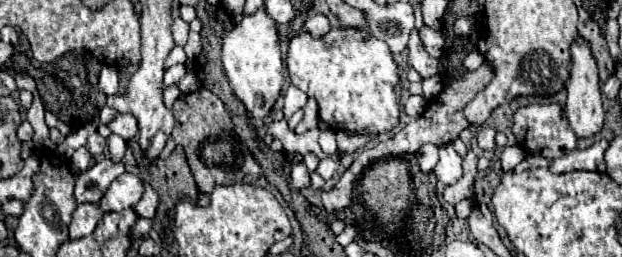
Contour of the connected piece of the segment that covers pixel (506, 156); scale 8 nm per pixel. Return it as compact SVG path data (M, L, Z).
M518 145L514 147L506 147L500 155L500 163L502 163L502 171L512 171L520 161L524 159L524 151L518 149Z

